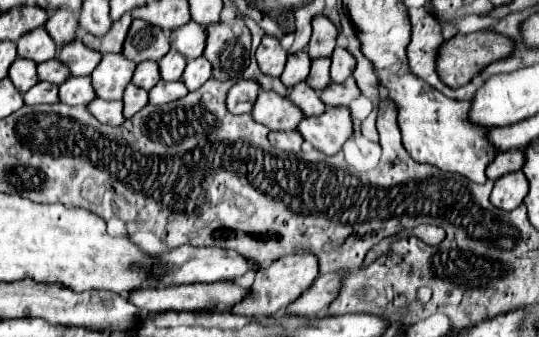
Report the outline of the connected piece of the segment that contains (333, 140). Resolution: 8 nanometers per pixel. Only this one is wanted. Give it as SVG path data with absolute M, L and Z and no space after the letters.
M327 107L319 117L303 117L297 131L315 149L325 155L335 155L353 133L351 113L347 107Z

